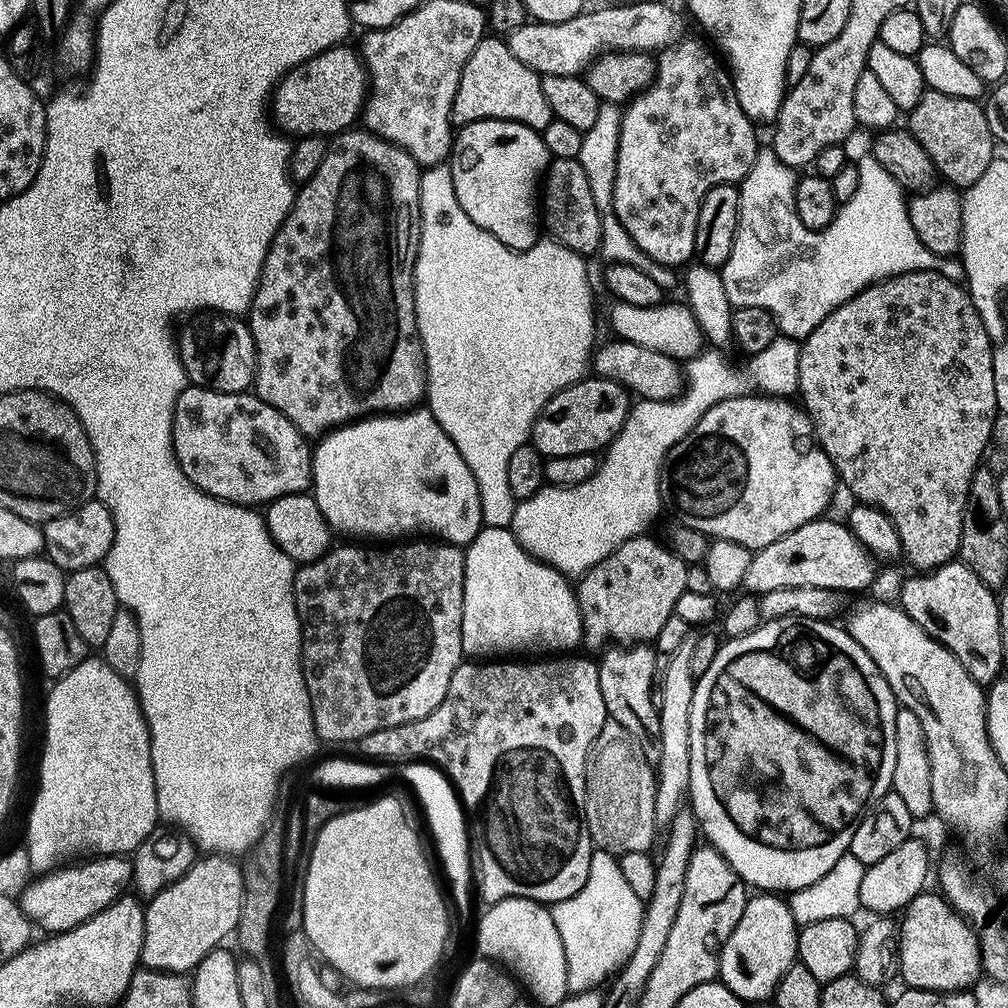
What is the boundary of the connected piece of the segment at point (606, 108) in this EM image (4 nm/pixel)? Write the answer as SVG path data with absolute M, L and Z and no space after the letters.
M601 103L598 110L598 119L594 126L586 130L581 138L581 152L579 162L582 170L586 170L586 179L590 182L590 190L594 193L594 206L598 206L598 218L602 222L602 242L599 255L605 256L608 264L639 265L642 254L636 243L626 234L622 222L614 214L614 166L618 160L618 134L620 133L621 105Z

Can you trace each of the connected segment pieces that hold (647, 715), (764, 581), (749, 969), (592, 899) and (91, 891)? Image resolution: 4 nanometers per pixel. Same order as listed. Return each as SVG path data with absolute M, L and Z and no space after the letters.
M648 644L610 646L601 655L603 655L602 658L599 657L598 660L599 686L601 687L602 700L606 704L609 717L631 734L639 745L643 744L644 738L661 738L659 707L654 695L654 679L658 670L658 664L656 668L657 651Z
M821 518L798 526L790 534L770 542L770 546L759 549L746 570L742 588L748 594L763 594L770 590L786 590L790 586L825 588L837 594L860 592L876 580L877 561L858 542L847 523Z
M756 894L746 902L738 926L720 948L718 979L742 1002L771 1001L782 977L798 960L796 937L798 925L789 901L780 894Z
M593 851L586 886L582 886L574 898L550 908L565 947L569 993L599 989L604 979L607 981L623 968L634 946L638 946L645 907L645 901L630 890L630 882L626 882L622 874L619 859L610 852Z
M123 855L93 857L80 866L70 864L53 869L32 881L17 897L19 908L28 920L44 930L55 934L68 932L76 925L100 913L106 906L122 896L132 884L132 861Z

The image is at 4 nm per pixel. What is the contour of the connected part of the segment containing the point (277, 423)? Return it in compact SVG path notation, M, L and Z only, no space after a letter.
M186 386L178 398L172 419L172 445L178 466L182 466L182 474L186 474L196 488L231 504L267 506L286 494L308 492L312 486L313 454L308 444L286 414L274 410L274 406L262 402L251 391L226 394Z

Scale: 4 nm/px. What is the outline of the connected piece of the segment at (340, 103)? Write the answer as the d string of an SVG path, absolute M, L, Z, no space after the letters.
M347 43L335 44L333 48L322 50L316 56L311 56L309 60L299 64L297 68L284 73L270 97L270 116L281 133L292 138L319 135L332 138L351 129L357 123L370 91L370 77L359 51L355 47L348 47Z

